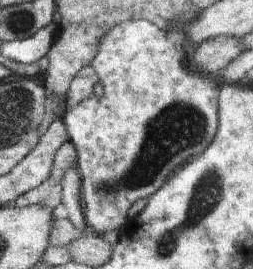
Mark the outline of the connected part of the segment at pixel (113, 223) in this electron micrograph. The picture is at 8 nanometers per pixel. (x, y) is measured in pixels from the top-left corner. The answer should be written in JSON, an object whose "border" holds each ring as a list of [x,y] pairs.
{"border":[[[129,20],[128,22],[120,23],[102,37],[96,56],[90,63],[90,66],[97,72],[101,85],[103,85],[103,96],[95,97],[93,95],[83,100],[80,104],[77,104],[77,107],[73,109],[64,109],[61,120],[65,124],[70,141],[77,150],[75,166],[81,176],[81,203],[86,223],[88,230],[92,230],[97,235],[104,235],[111,230],[121,231],[129,221],[127,211],[129,211],[129,207],[137,199],[145,199],[145,197],[153,195],[174,175],[174,172],[179,167],[183,166],[190,159],[200,156],[211,145],[218,130],[218,97],[221,83],[218,77],[204,75],[191,68],[191,65],[187,63],[190,49],[189,41],[187,41],[183,31],[173,32],[168,31],[168,29],[162,30],[147,20]]]}

